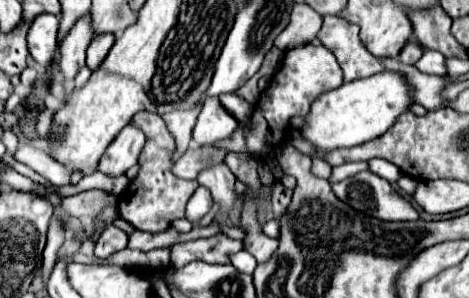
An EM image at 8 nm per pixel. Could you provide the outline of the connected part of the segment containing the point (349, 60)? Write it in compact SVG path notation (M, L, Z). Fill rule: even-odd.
M340 16L322 18L318 40L336 56L344 72L344 82L368 78L384 70L380 60L374 58L362 44L358 36L358 26L346 24L346 20L342 20Z

